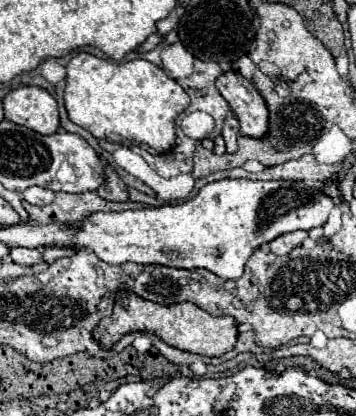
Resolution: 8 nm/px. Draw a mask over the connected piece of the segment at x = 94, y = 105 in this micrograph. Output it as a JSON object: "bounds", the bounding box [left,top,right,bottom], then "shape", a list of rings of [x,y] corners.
{"bounds":[64,52,190,154],"shape":[[[88,52],[76,54],[68,66],[64,102],[74,124],[86,128],[94,138],[140,146],[150,154],[164,154],[176,142],[176,116],[190,104],[182,86],[148,60],[108,62]]]}

